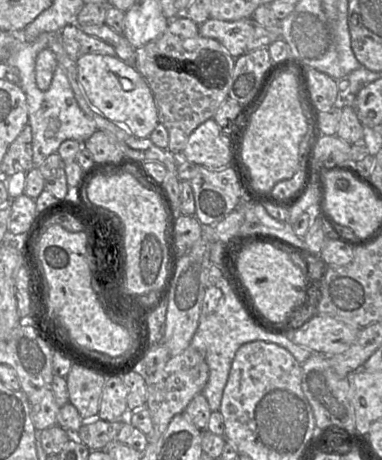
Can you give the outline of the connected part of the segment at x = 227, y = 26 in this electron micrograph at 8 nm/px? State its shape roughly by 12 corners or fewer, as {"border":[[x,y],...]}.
{"border":[[210,17],[199,25],[231,56],[247,52],[252,18],[224,21]]}

